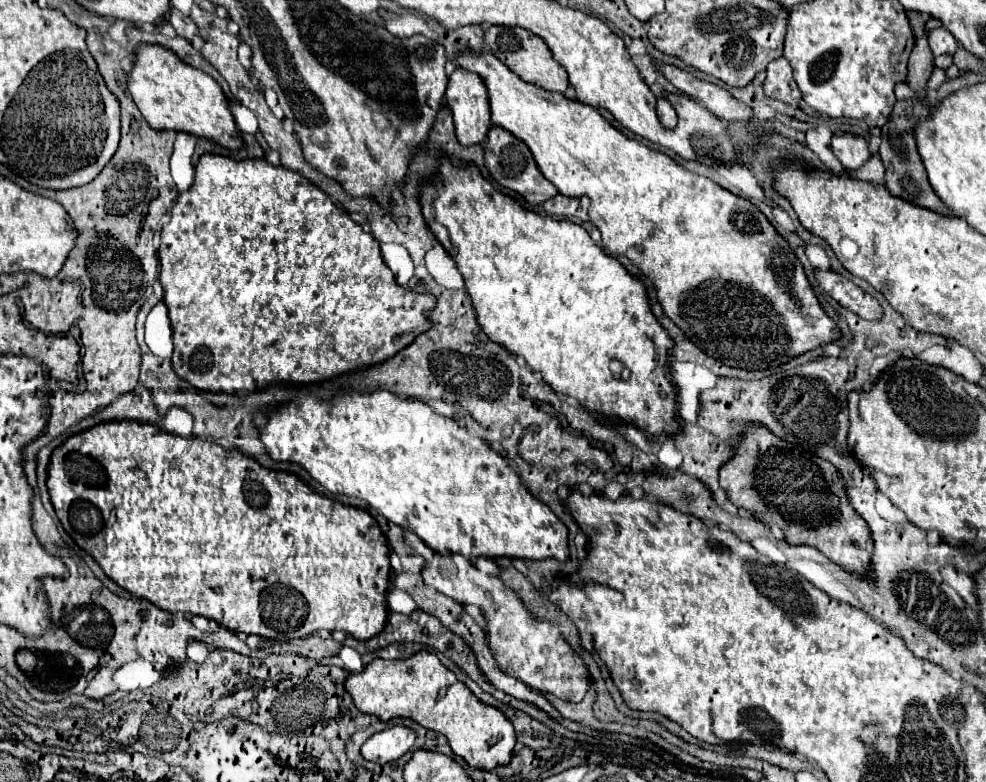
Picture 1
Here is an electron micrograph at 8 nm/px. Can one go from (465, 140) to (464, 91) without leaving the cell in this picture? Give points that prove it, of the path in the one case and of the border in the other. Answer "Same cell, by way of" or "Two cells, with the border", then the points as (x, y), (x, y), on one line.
Same cell, by way of (462, 128)

